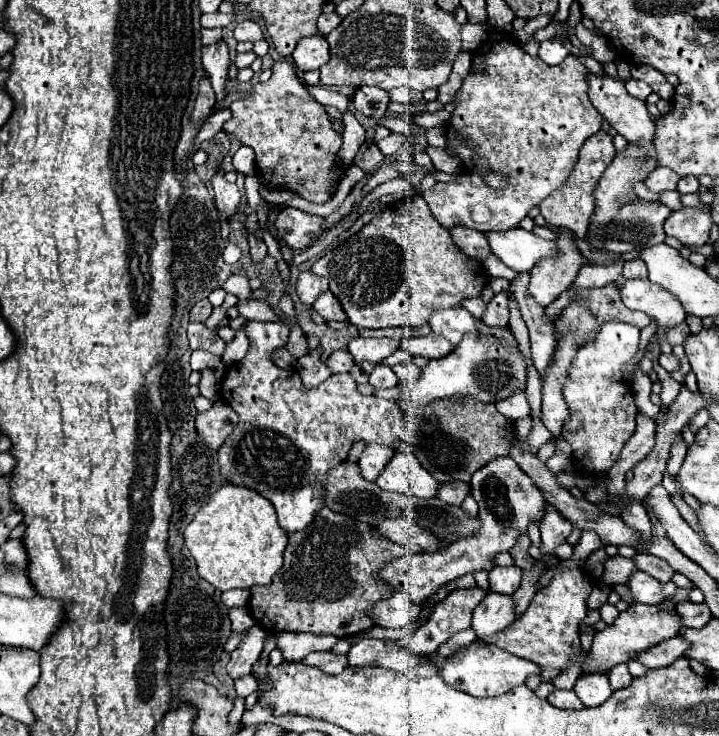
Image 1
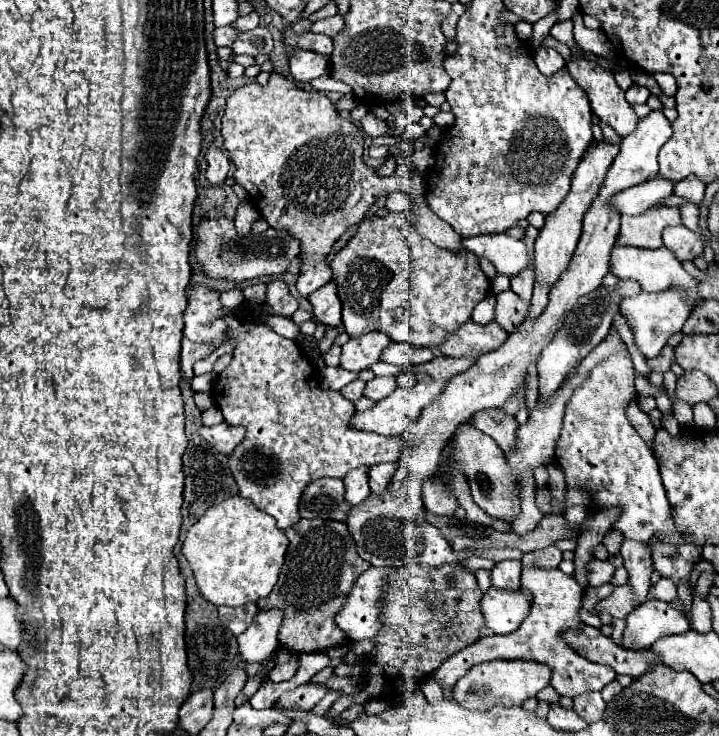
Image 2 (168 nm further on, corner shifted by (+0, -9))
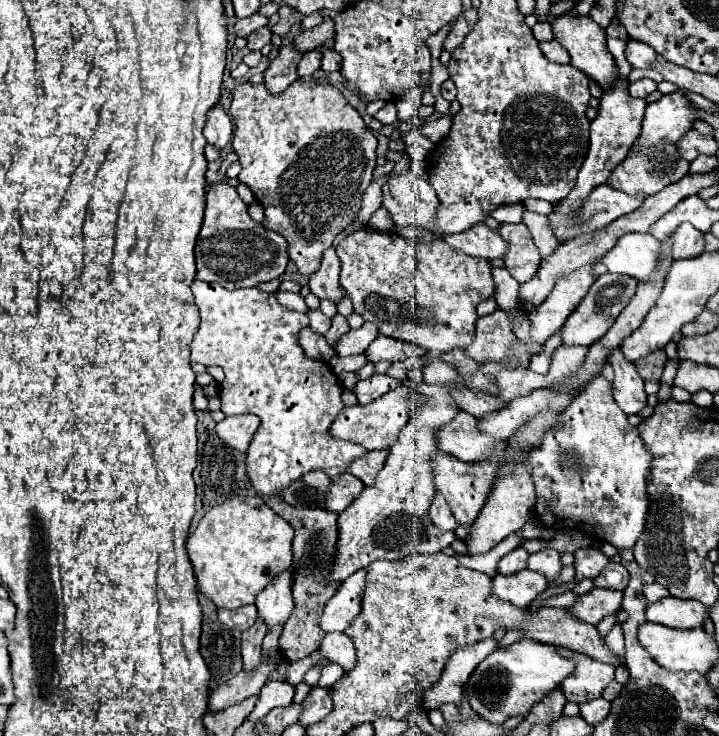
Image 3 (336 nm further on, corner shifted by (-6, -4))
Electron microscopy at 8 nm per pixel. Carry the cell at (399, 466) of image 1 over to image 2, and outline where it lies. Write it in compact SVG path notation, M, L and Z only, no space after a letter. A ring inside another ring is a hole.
M386 462L386 464L378 464L378 466L370 466L370 470L368 470L370 490L376 492L376 494L384 492L384 488L388 486L394 470L396 470L396 462Z

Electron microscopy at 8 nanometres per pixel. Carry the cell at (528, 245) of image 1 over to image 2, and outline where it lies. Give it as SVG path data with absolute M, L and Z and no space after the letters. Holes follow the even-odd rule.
M486 234L474 238L462 238L462 248L490 260L498 274L516 276L528 266L528 250L522 240L510 238L508 234Z

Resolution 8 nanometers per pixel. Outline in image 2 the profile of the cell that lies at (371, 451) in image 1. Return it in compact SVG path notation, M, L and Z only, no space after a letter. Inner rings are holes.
M356 468L350 470L350 474L344 476L344 490L346 490L346 502L350 502L352 506L366 500L370 496L370 488L368 488L368 468Z

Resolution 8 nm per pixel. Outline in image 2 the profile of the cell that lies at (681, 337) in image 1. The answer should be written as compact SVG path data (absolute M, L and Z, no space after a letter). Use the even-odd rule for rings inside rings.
M666 346L664 350L662 350L662 354L658 354L658 358L648 358L646 360L646 364L648 364L648 368L650 370L656 370L656 372L668 372L670 370L670 364L674 362L674 348L670 348L670 346Z

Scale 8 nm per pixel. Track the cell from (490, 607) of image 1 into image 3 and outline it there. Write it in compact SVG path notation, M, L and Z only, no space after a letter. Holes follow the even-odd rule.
M524 569L514 575L496 575L492 579L492 593L506 601L512 603L518 609L528 609L528 605L546 589L544 577L540 573L532 573L530 569Z

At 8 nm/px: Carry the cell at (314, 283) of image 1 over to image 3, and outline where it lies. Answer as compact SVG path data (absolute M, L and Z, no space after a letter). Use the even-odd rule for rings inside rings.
M296 79L278 95L270 93L264 83L238 85L230 105L230 117L234 119L232 147L242 165L238 179L252 189L264 207L264 227L280 233L288 241L290 259L302 275L310 277L320 269L324 249L332 247L334 237L346 229L360 211L362 195L376 169L376 137L340 89L330 83L306 83L302 79Z

